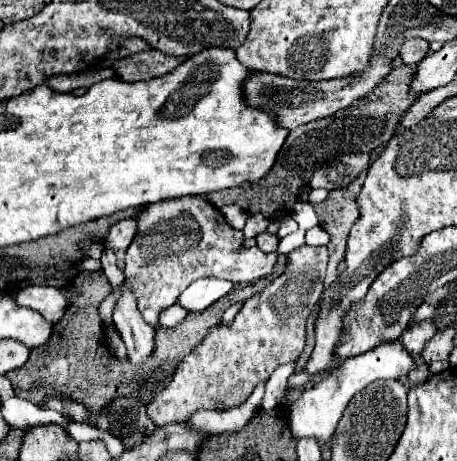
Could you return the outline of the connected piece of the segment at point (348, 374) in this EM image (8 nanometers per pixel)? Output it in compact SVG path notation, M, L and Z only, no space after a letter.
M400 339L394 341L386 341L380 343L378 347L356 355L356 357L348 357L348 359L340 359L338 367L320 383L316 383L312 389L304 391L298 401L292 405L290 409L290 431L292 435L298 437L314 437L318 441L328 441L334 435L334 429L340 421L340 417L344 415L350 399L362 391L364 387L368 387L372 381L378 379L406 379L408 373L412 369L416 369L416 361L414 357L404 349Z

